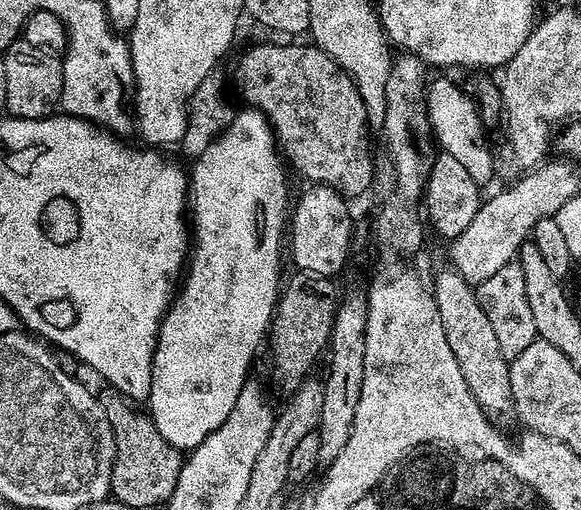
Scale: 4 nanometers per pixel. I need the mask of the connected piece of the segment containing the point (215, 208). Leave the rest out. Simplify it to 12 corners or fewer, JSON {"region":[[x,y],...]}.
{"region":[[243,108],[189,170],[149,417],[195,450],[281,293],[287,174]]}

